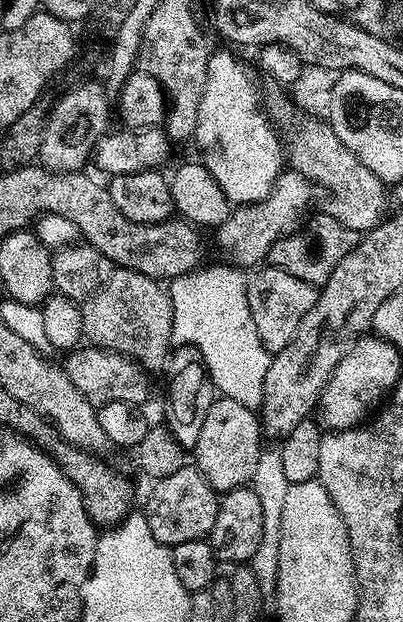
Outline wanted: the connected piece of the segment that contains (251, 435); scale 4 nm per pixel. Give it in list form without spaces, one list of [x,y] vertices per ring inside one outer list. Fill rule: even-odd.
[[[224,396],[214,397],[211,408],[207,408],[207,420],[203,420],[203,432],[199,432],[195,447],[195,465],[209,487],[224,492],[252,483],[255,464],[259,464],[262,449],[263,431],[260,417],[239,404],[239,400]]]

